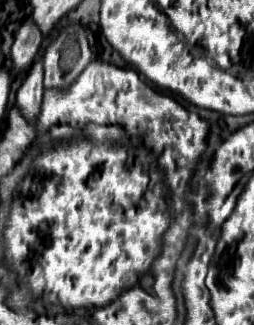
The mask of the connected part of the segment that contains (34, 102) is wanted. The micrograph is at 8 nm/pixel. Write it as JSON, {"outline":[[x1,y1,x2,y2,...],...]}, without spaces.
{"outline":[[38,58,34,66,30,66,30,70,26,72,24,82,16,92,16,104,18,108,22,108,24,116,28,118,34,118,40,108,42,92,44,92,42,80,44,80,44,66,42,66,42,58]]}

